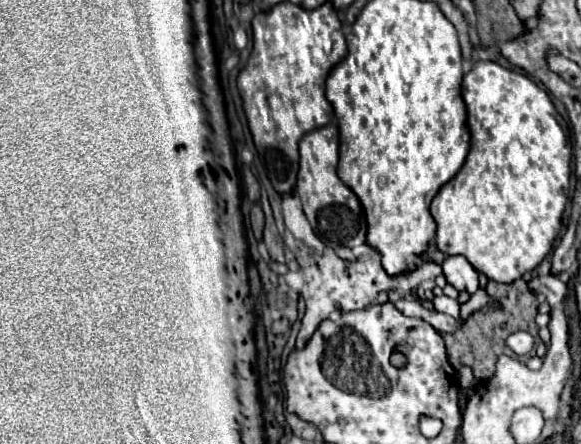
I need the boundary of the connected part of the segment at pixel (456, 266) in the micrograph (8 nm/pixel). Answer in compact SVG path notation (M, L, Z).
M461 255L445 257L441 267L447 283L453 285L457 291L467 291L469 295L473 295L479 289L479 275L465 257Z

